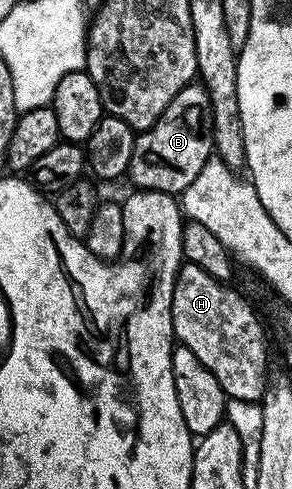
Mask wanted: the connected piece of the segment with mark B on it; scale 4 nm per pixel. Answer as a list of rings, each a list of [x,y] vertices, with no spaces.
[[[193,81],[181,89],[178,97],[174,97],[174,101],[166,105],[162,117],[158,117],[156,124],[137,134],[127,173],[127,178],[132,179],[131,186],[142,191],[161,191],[173,197],[179,196],[194,181],[198,173],[202,172],[207,159],[214,155],[211,110],[212,102],[208,90],[199,82]]]

